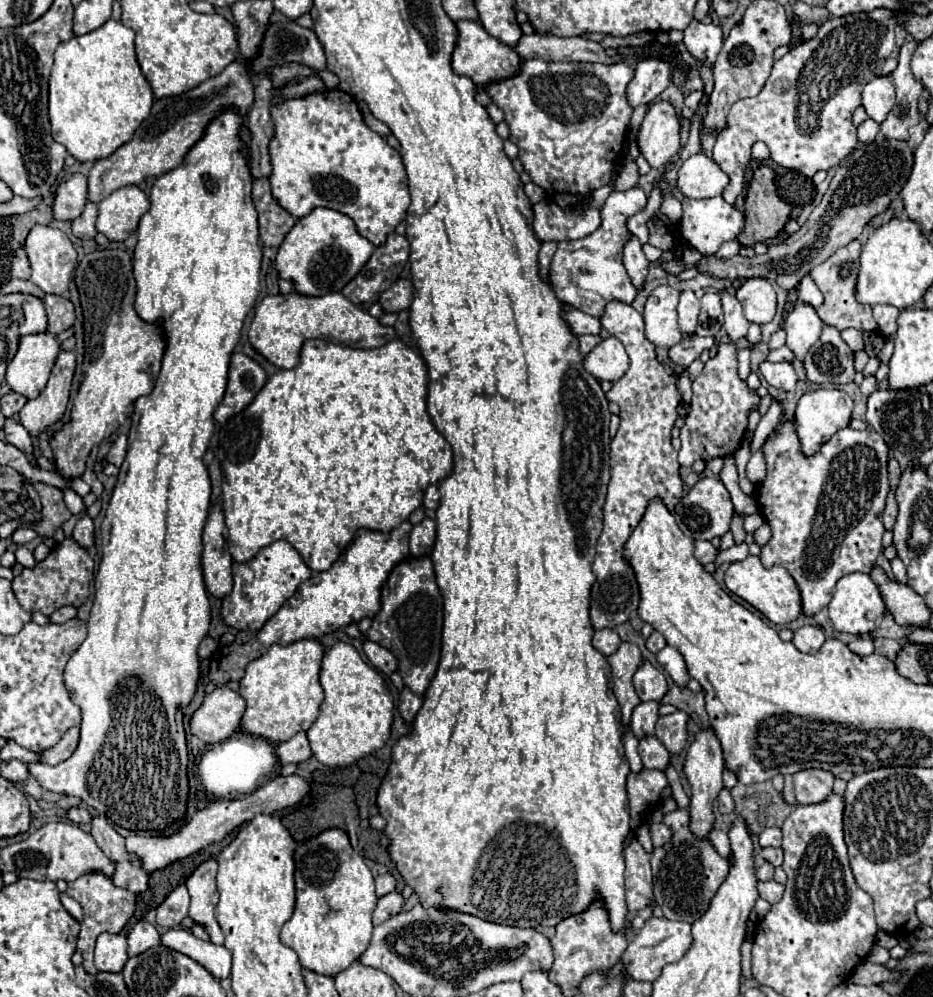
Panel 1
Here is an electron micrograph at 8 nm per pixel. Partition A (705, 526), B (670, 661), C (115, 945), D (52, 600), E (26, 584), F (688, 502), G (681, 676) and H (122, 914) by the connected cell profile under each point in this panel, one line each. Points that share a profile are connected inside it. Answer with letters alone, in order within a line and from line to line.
A F
B G
C
D E
H

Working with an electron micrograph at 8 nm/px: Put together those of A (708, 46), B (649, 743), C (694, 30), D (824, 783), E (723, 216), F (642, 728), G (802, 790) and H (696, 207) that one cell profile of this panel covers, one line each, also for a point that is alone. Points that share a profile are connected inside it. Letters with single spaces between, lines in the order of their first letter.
A C
B
D G
E H
F

